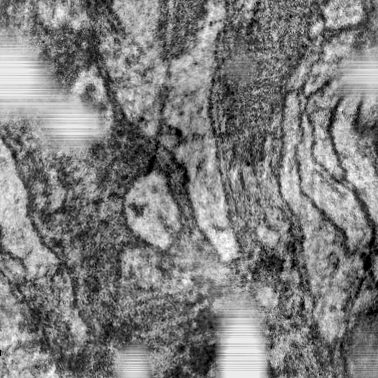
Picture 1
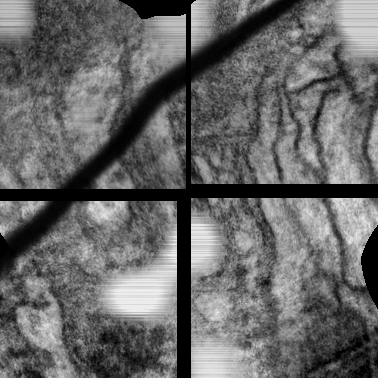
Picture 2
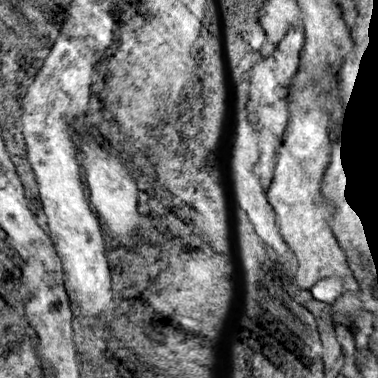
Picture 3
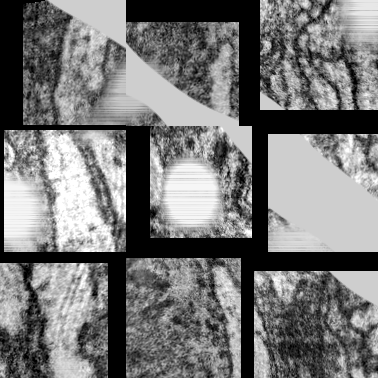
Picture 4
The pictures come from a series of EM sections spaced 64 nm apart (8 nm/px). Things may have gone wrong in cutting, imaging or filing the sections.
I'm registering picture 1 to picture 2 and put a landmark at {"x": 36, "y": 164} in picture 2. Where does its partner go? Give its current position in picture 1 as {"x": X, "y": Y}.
{"x": 41, "y": 162}

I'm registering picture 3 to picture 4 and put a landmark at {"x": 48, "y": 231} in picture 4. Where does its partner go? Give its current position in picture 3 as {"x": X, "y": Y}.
{"x": 41, "y": 215}

